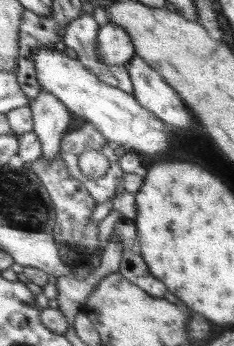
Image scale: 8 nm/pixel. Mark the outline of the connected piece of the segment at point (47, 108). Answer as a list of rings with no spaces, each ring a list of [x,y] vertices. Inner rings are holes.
[[[43,90],[31,106],[35,119],[35,130],[44,148],[44,158],[54,162],[63,152],[66,130],[72,124],[72,112],[68,106],[48,90]]]

